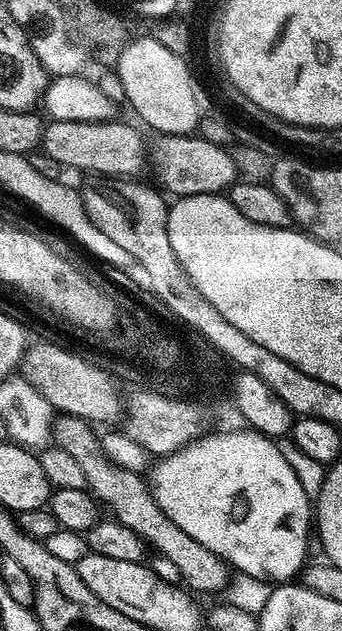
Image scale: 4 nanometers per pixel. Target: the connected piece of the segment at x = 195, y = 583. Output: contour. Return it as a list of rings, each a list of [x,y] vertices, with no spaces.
[[[60,415],[53,420],[51,440],[80,468],[84,476],[83,484],[89,493],[96,498],[97,502],[105,510],[108,509],[115,520],[120,521],[130,531],[134,531],[142,540],[145,546],[152,545],[159,556],[170,559],[174,567],[178,567],[180,581],[189,590],[197,589],[200,593],[210,593],[219,589],[223,590],[230,577],[229,568],[219,557],[215,557],[202,543],[190,539],[182,527],[175,525],[169,517],[158,507],[158,503],[152,498],[152,492],[145,478],[134,471],[126,471],[126,467],[118,467],[106,459],[106,455],[100,446],[100,438],[97,430],[89,422],[81,417],[69,417]]]

